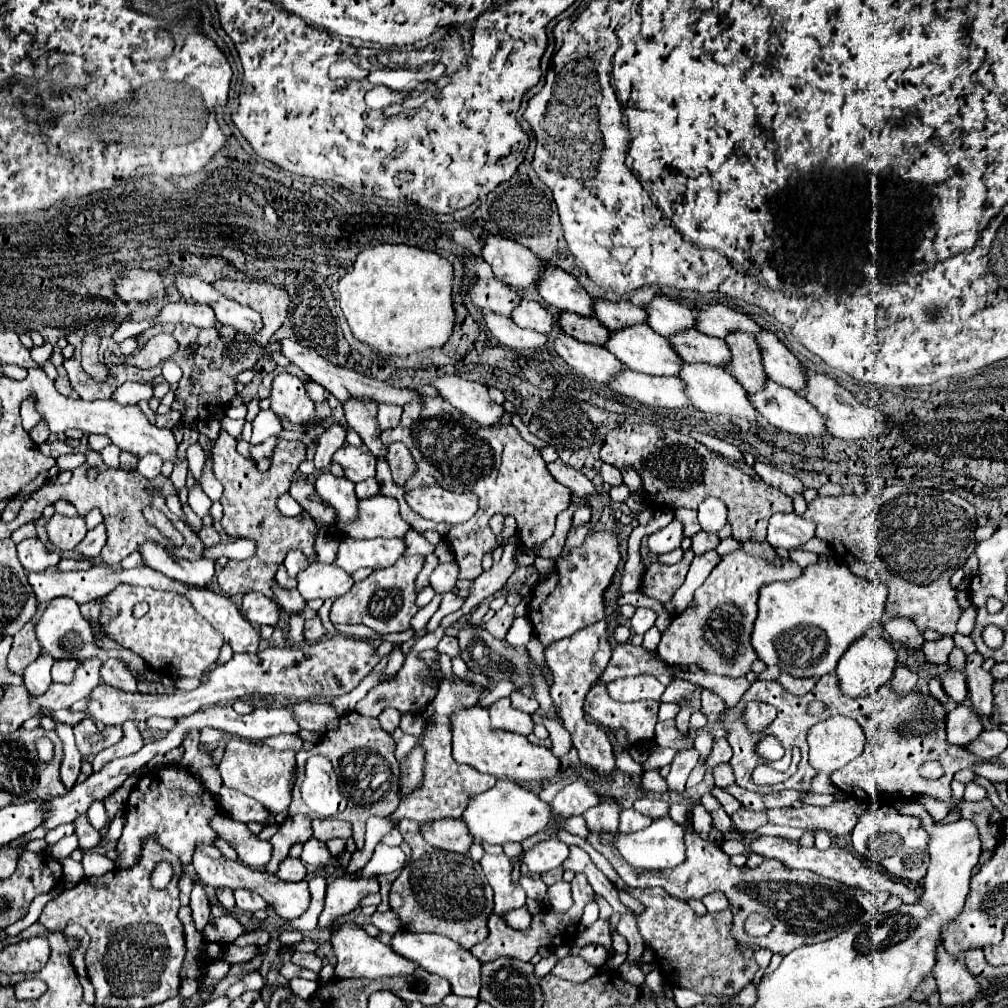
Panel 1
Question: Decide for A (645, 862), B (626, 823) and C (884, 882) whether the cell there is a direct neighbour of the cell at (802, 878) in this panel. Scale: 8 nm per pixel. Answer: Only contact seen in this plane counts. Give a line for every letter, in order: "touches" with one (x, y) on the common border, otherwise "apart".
A: touches (644, 868)
B: touches (618, 820)
C: touches (817, 874)

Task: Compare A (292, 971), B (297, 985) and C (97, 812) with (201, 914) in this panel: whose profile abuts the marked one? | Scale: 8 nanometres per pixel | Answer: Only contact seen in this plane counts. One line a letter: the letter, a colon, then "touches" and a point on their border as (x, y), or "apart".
A: apart
B: apart
C: apart

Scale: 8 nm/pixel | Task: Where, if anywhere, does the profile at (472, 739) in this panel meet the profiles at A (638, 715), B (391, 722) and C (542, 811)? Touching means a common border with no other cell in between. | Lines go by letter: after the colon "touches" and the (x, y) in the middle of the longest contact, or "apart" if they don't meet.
A: apart
B: apart
C: touches (508, 779)

